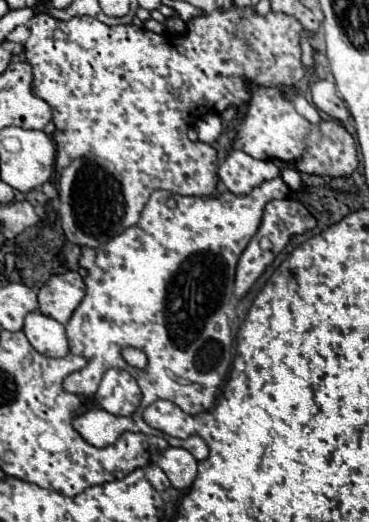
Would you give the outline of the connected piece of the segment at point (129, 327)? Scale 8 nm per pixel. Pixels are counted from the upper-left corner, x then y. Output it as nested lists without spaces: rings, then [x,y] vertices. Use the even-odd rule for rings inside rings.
[[[273,178],[273,180],[269,180],[269,182],[263,182],[263,184],[257,186],[251,194],[245,194],[245,196],[235,196],[235,194],[229,192],[229,190],[227,190],[227,192],[221,192],[221,194],[217,194],[217,196],[181,196],[181,194],[171,194],[171,192],[167,192],[167,190],[155,190],[155,192],[151,194],[149,202],[145,204],[145,208],[143,208],[143,212],[141,212],[141,218],[139,218],[139,222],[137,222],[135,226],[131,226],[131,228],[127,228],[125,232],[121,232],[119,236],[111,238],[111,240],[105,244],[105,248],[101,248],[101,250],[81,248],[79,266],[87,270],[87,276],[85,276],[85,288],[87,288],[87,290],[85,290],[85,298],[81,300],[81,306],[77,306],[77,310],[73,312],[73,316],[71,316],[71,320],[67,322],[65,330],[67,330],[67,340],[69,340],[69,350],[71,350],[71,354],[81,354],[81,356],[85,356],[85,358],[89,360],[89,364],[87,364],[83,370],[77,370],[77,372],[69,374],[69,376],[63,380],[63,390],[65,390],[65,392],[71,392],[71,394],[79,394],[79,396],[83,396],[83,398],[93,398],[95,392],[97,392],[97,386],[99,386],[99,382],[101,382],[101,378],[103,378],[103,374],[105,374],[109,368],[123,368],[123,370],[127,370],[127,372],[139,382],[139,388],[141,388],[141,394],[143,394],[139,408],[135,410],[135,414],[131,414],[131,416],[127,416],[127,418],[125,418],[125,416],[113,416],[113,414],[109,414],[107,410],[101,410],[101,408],[87,408],[83,414],[75,416],[75,418],[73,418],[73,428],[81,434],[81,438],[83,438],[87,444],[91,444],[91,446],[95,446],[95,448],[105,448],[105,446],[109,446],[109,444],[113,442],[113,438],[119,438],[119,434],[125,432],[125,430],[143,432],[143,434],[147,434],[147,432],[159,434],[159,432],[151,430],[151,428],[145,424],[145,420],[143,420],[143,410],[145,410],[151,402],[155,402],[155,400],[159,400],[159,398],[165,398],[165,400],[175,402],[183,412],[191,414],[191,416],[195,416],[195,414],[199,414],[199,412],[205,412],[205,410],[209,410],[209,408],[213,406],[213,402],[215,402],[215,390],[217,390],[219,384],[223,382],[223,378],[225,378],[225,374],[227,374],[227,370],[229,370],[229,364],[231,364],[231,342],[233,342],[233,336],[231,336],[231,328],[229,328],[229,320],[227,320],[225,308],[229,306],[229,300],[233,300],[233,296],[235,296],[235,294],[233,294],[233,288],[235,288],[235,268],[237,268],[239,256],[241,256],[241,252],[245,250],[245,246],[249,244],[249,240],[253,238],[253,234],[255,234],[257,228],[259,228],[259,222],[261,222],[265,204],[267,204],[269,200],[275,200],[275,198],[287,198],[287,194],[289,194],[289,188],[285,186],[285,182],[283,182],[281,178]],[[167,196],[177,200],[177,206],[175,206],[175,208],[167,208],[167,204],[165,204]],[[125,346],[139,348],[139,350],[143,350],[143,352],[147,354],[149,364],[147,364],[145,370],[137,370],[137,368],[129,366],[127,362],[123,362],[123,358],[121,358],[121,348],[125,348]],[[171,374],[177,374],[177,376],[181,376],[181,378],[187,378],[187,380],[191,380],[193,384],[191,384],[191,386],[181,386],[181,384],[173,382]]]

